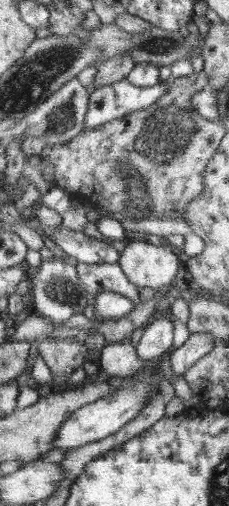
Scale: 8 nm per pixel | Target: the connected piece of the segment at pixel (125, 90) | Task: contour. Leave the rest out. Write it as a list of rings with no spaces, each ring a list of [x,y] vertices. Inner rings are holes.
[[[172,78],[161,80],[157,85],[149,87],[139,87],[125,80],[95,89],[90,94],[85,129],[97,129],[113,119],[155,105],[165,93],[169,93],[169,80]]]

